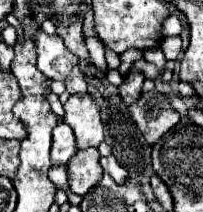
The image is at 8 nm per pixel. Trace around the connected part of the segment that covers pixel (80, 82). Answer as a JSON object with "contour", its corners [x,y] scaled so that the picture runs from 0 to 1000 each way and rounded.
{"contour":[[[202,137],[172,146],[182,222],[182,325],[232,373],[310,382],[350,448],[419,448],[429,392],[389,325],[389,278],[330,241],[291,165],[222,165]]]}

